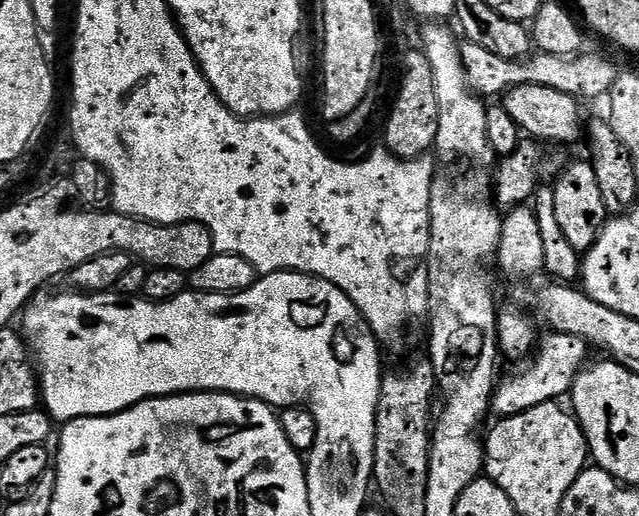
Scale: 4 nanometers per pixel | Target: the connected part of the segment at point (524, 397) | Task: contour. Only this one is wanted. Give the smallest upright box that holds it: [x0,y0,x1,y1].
[490,332,589,417]

